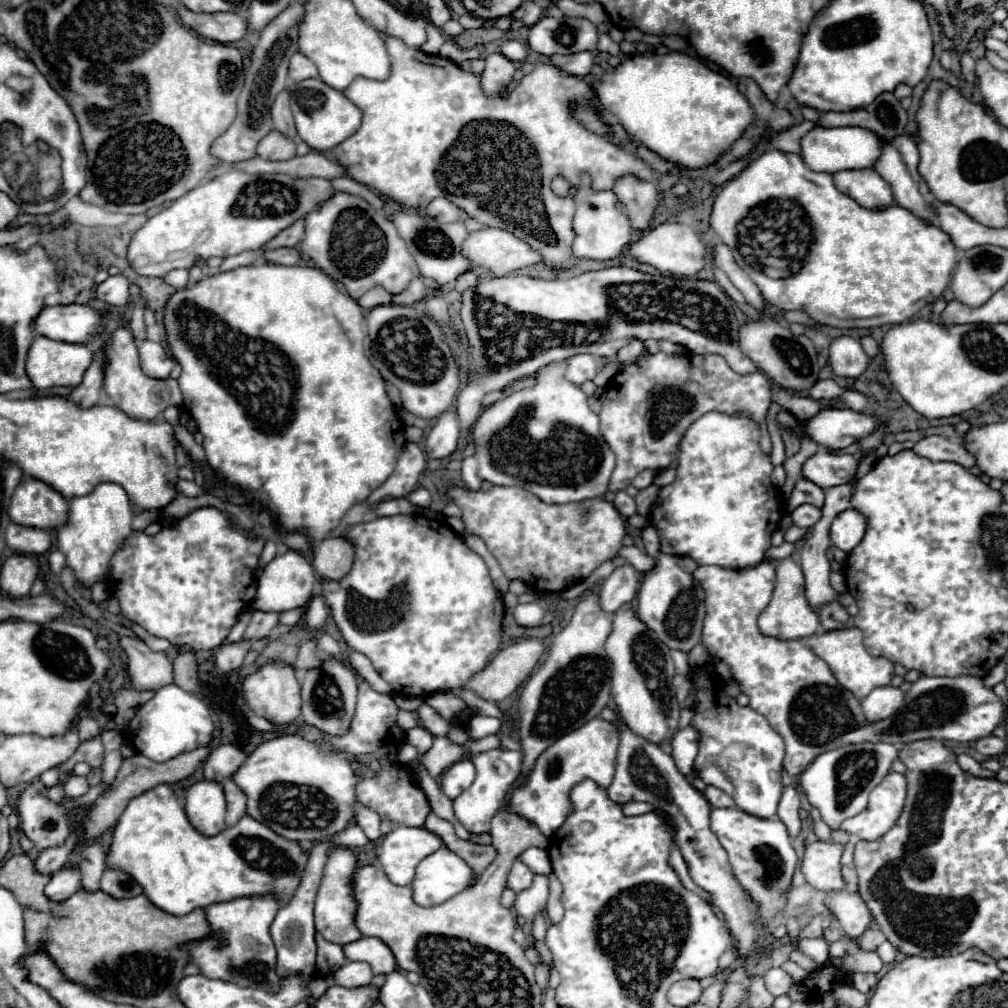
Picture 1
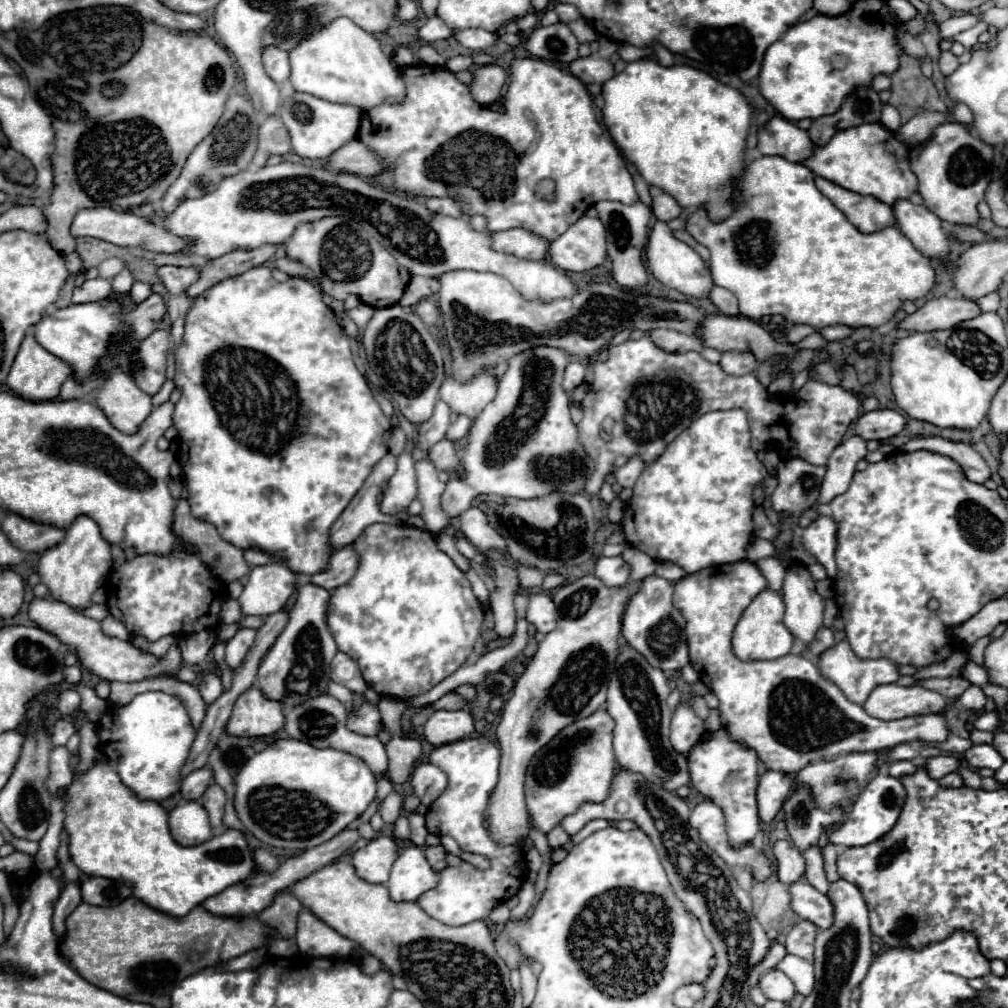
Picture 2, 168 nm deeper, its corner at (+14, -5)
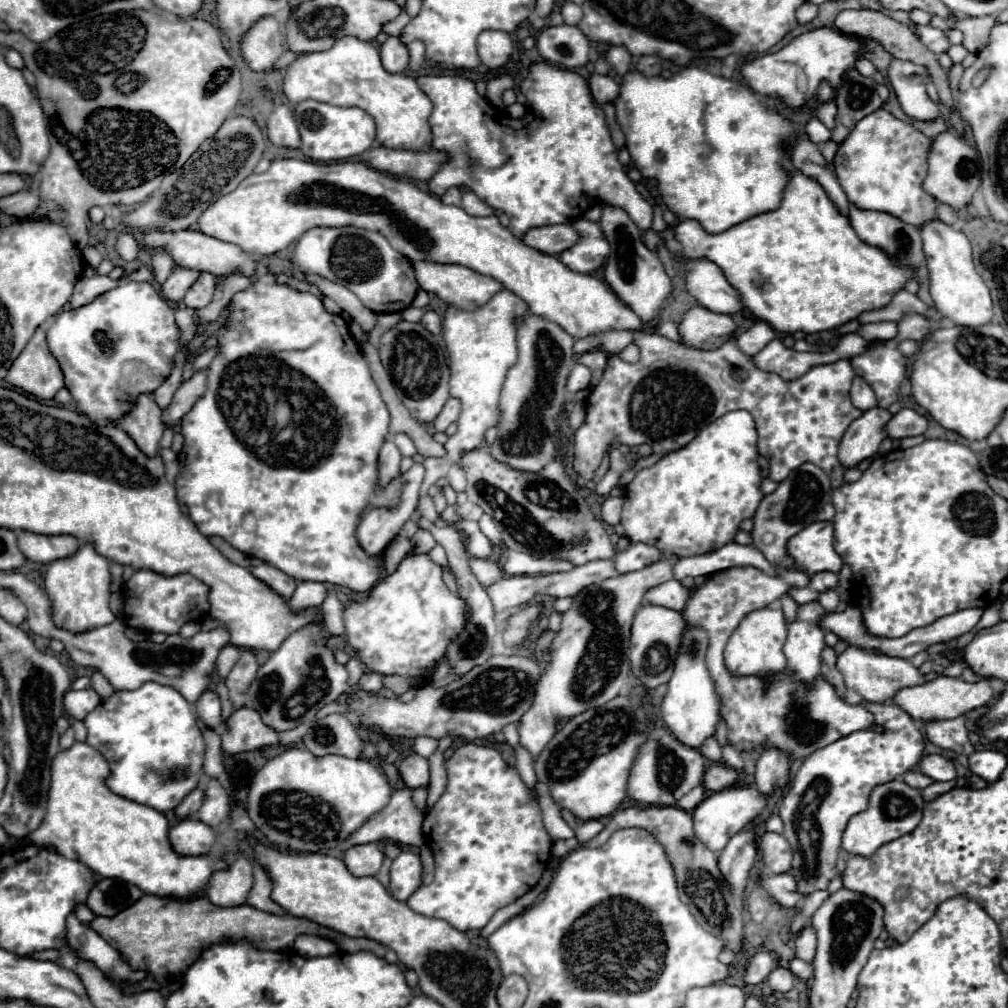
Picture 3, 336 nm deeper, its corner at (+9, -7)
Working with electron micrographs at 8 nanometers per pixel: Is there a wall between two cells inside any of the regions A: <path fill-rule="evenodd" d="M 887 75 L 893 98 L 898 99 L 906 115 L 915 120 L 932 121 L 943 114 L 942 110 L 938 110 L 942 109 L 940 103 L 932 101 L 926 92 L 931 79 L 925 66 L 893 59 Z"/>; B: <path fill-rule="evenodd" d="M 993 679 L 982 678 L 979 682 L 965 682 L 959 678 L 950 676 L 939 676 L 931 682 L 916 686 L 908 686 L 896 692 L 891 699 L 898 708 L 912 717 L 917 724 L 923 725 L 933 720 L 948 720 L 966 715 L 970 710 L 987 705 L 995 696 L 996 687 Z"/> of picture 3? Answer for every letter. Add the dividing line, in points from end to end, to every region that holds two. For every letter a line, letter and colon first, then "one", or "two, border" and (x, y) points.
A: one
B: one

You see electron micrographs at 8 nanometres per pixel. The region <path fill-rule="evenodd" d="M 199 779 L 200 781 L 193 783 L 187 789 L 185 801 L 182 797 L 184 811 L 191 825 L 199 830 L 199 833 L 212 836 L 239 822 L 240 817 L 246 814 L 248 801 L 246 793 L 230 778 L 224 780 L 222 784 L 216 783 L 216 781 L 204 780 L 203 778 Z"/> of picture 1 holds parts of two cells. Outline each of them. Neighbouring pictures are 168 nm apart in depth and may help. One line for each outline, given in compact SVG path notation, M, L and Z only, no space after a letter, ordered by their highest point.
M199 778L187 789L185 801L182 797L184 811L191 825L199 833L212 836L225 830L226 798L223 784Z
M230 778L222 784L226 798L226 825L233 826L246 814L248 799L246 793Z

